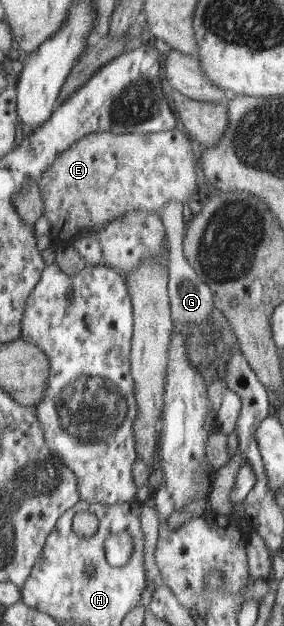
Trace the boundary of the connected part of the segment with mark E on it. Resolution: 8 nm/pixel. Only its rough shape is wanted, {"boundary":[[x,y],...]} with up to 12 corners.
{"boundary":[[180,129],[90,133],[39,190],[58,253],[114,218],[187,205]]}

